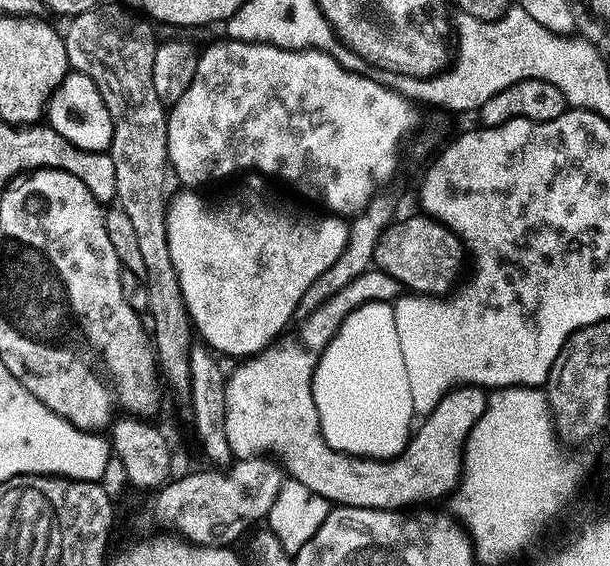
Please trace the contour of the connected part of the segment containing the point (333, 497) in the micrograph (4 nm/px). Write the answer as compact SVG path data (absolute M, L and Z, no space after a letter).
M371 267L364 271L364 275L352 279L352 283L348 283L343 290L336 291L336 295L328 299L328 303L318 307L308 319L297 326L299 329L291 337L279 336L267 349L254 354L253 357L245 358L241 363L235 364L238 366L234 370L229 370L224 391L224 432L228 434L228 447L233 451L235 458L273 455L293 480L299 481L304 487L308 487L308 490L314 491L316 495L322 496L335 506L351 505L365 509L402 511L407 507L422 507L427 503L434 503L430 501L438 501L441 497L446 499L453 494L462 476L462 454L466 440L470 437L472 427L476 427L480 415L484 415L486 410L487 390L477 385L460 385L446 393L434 410L421 418L420 424L413 430L410 442L402 450L398 460L390 465L379 464L376 467L375 464L366 464L363 461L334 457L333 453L324 447L318 434L318 419L310 399L310 375L314 362L320 359L324 352L323 345L334 330L340 331L344 319L352 315L356 307L369 301L393 302L399 293L399 283L392 279L392 275Z

